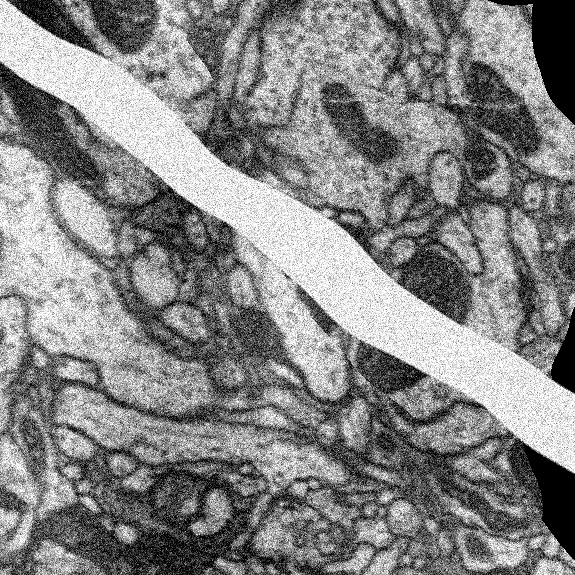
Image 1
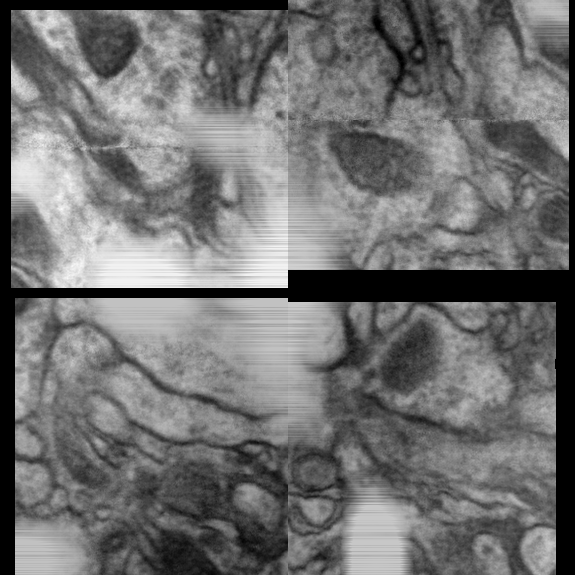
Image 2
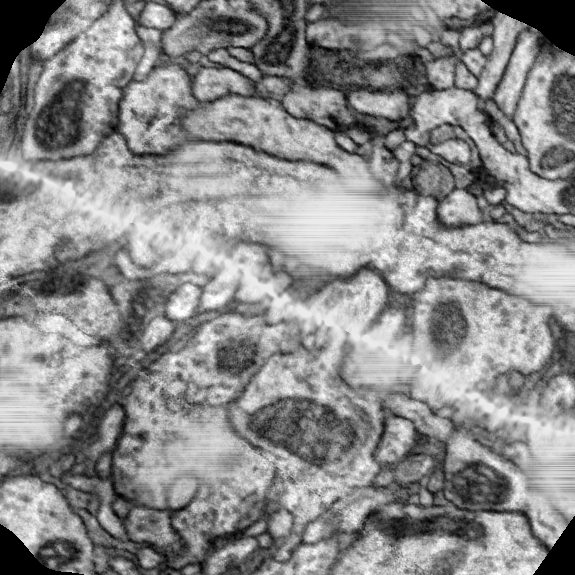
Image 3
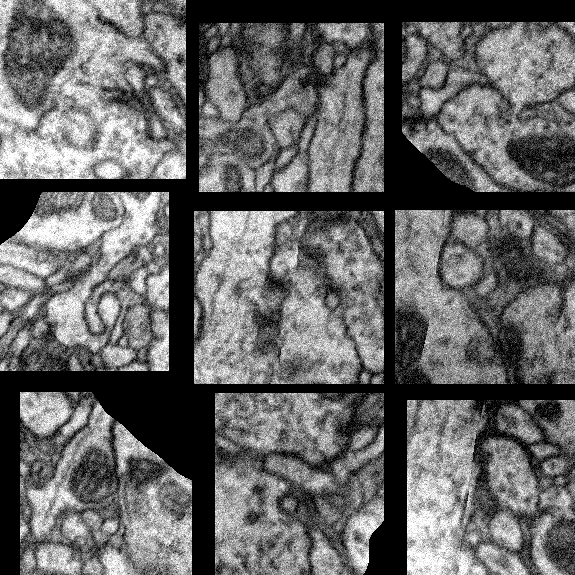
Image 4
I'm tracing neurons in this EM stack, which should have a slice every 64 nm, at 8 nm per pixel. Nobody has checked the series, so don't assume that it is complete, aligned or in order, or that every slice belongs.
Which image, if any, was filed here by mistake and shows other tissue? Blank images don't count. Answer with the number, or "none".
none

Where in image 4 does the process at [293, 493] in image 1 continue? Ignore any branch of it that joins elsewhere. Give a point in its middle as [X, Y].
[353, 29]

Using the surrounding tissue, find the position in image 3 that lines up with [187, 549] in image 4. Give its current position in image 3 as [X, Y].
[393, 570]

